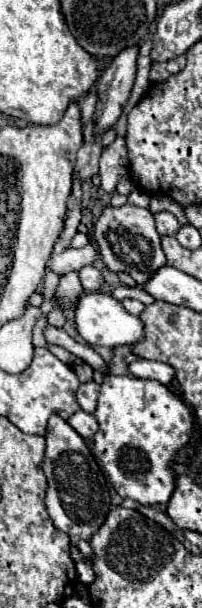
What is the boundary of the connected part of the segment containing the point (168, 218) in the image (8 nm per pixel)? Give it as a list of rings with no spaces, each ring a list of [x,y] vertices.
[[[162,211],[162,213],[156,213],[154,219],[156,219],[156,231],[160,235],[176,235],[176,231],[180,229],[180,223],[172,213]]]

